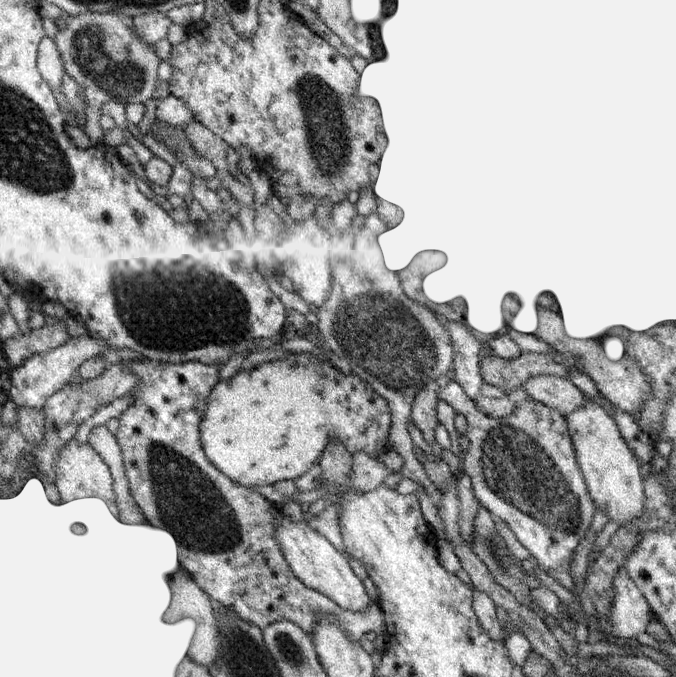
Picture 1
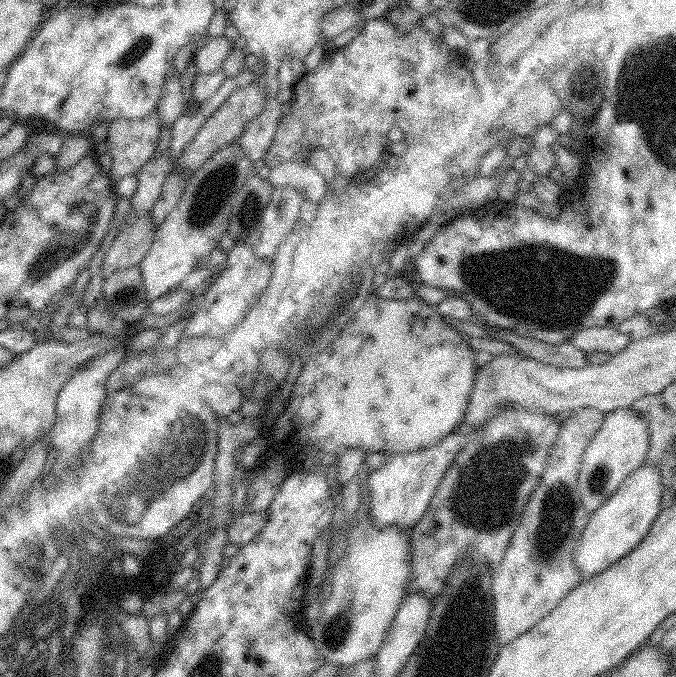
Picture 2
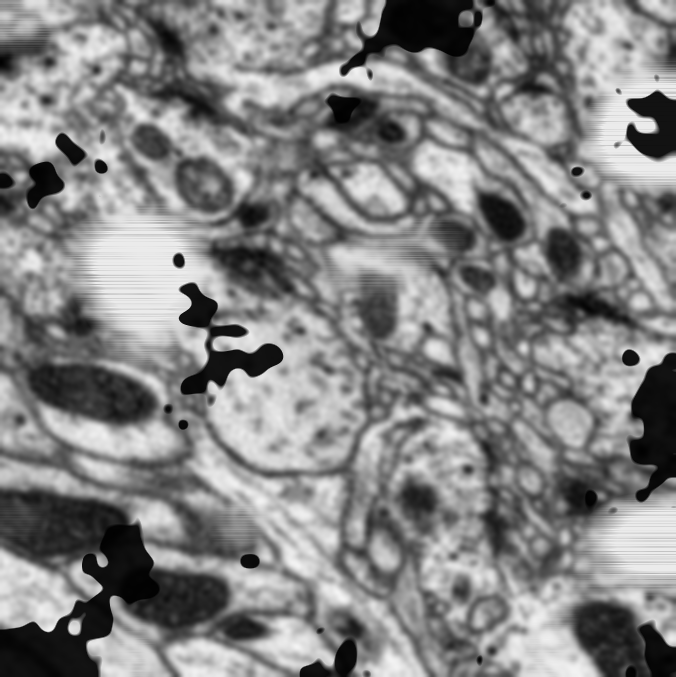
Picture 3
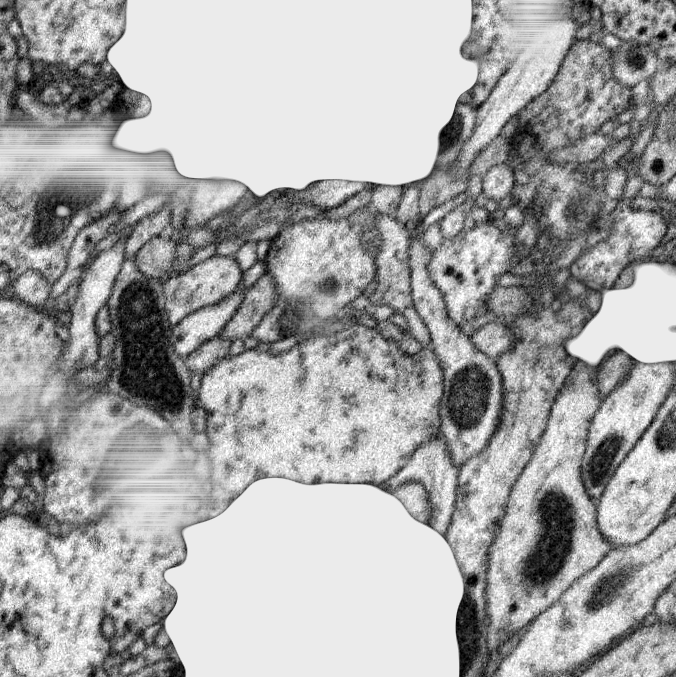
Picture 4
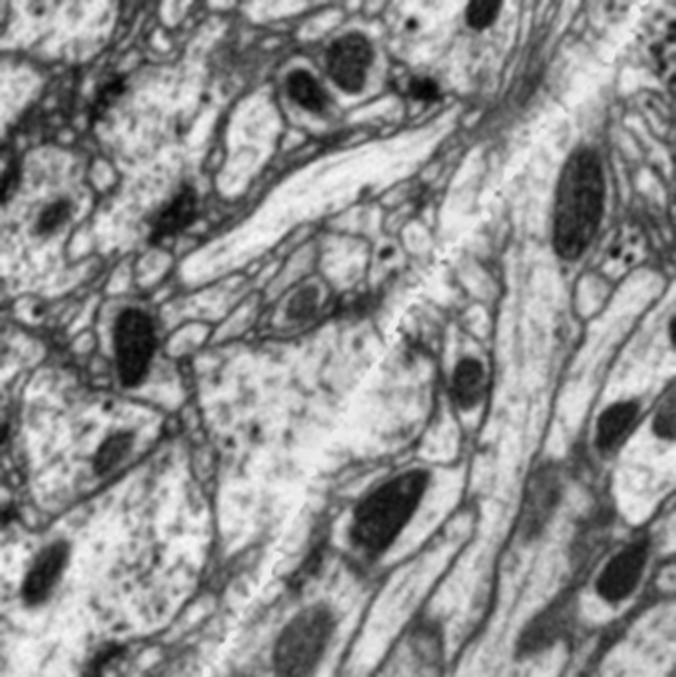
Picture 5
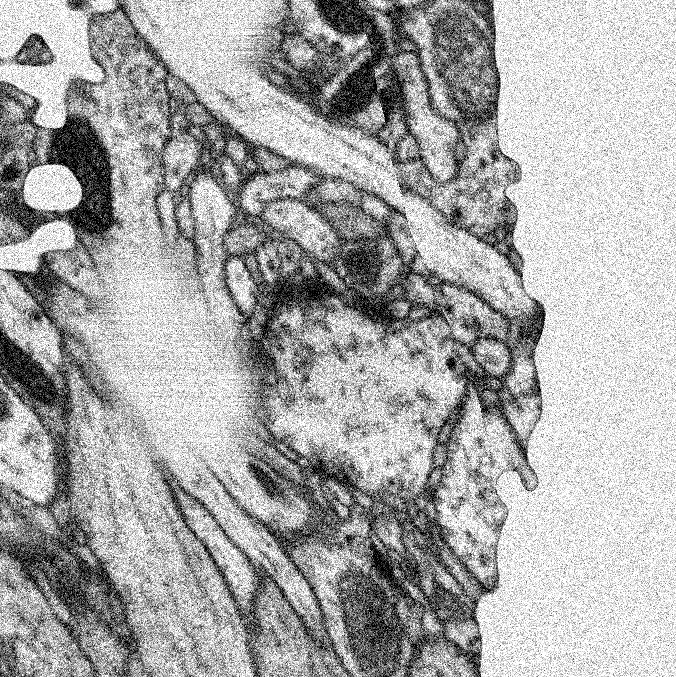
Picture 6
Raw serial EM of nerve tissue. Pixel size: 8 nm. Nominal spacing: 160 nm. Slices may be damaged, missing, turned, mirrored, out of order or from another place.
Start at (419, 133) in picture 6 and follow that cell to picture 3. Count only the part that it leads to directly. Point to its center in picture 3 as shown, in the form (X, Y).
(498, 209)

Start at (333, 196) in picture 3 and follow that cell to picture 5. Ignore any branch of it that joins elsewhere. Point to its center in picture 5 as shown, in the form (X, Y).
(295, 412)

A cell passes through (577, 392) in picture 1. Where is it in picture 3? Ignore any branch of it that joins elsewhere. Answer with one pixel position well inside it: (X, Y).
(280, 188)

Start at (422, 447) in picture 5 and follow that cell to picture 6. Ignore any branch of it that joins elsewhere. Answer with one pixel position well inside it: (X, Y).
(212, 212)

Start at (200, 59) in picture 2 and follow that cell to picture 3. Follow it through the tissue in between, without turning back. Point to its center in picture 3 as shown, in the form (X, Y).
(625, 235)

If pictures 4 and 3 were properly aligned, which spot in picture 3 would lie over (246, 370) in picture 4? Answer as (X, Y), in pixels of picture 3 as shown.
(296, 275)

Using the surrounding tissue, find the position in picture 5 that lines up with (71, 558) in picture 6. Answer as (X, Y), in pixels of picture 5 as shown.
(620, 564)

